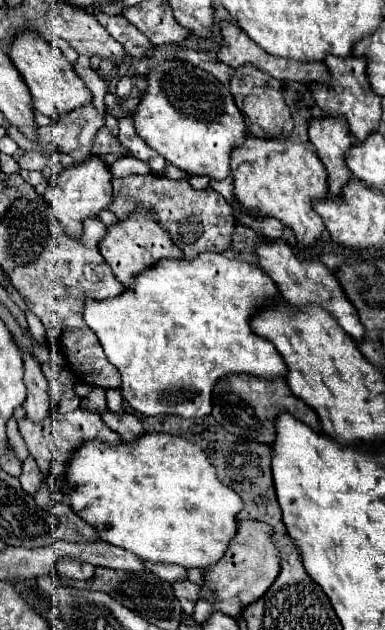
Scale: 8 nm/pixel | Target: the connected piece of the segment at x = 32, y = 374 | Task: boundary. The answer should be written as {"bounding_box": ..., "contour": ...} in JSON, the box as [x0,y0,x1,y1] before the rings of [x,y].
{"bounding_box":[18,346,50,422],"contour":[[[18,346],[24,358],[24,384],[28,388],[28,396],[24,402],[26,416],[34,422],[40,422],[50,412],[50,394],[48,394],[48,380],[44,378],[40,364],[22,348]]]}

